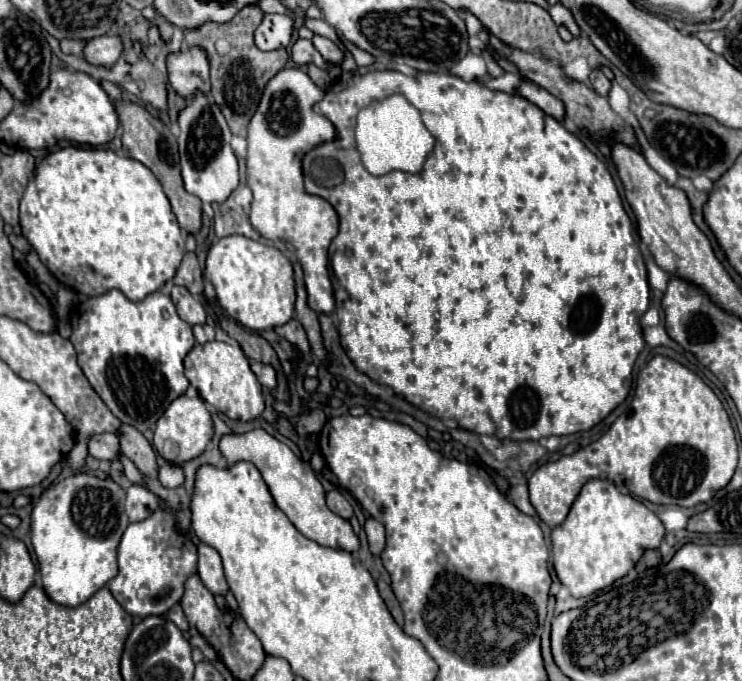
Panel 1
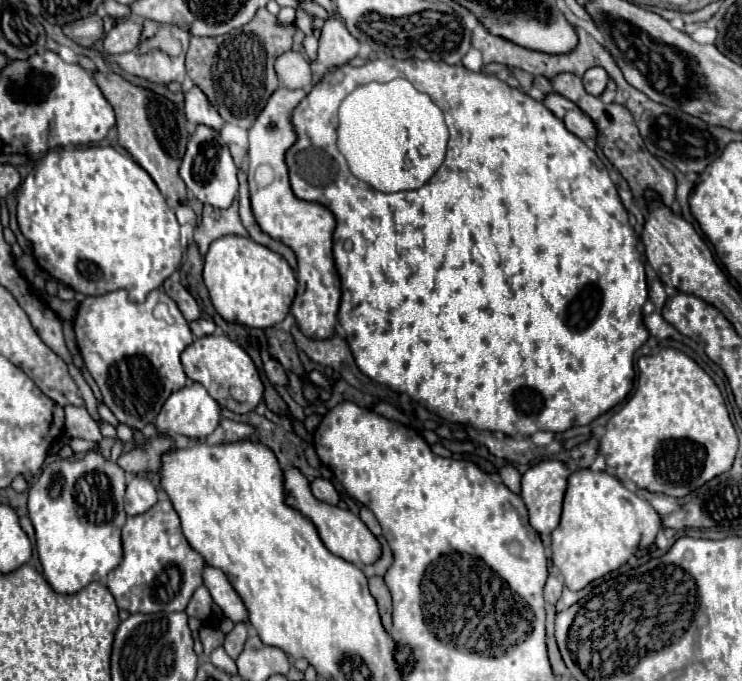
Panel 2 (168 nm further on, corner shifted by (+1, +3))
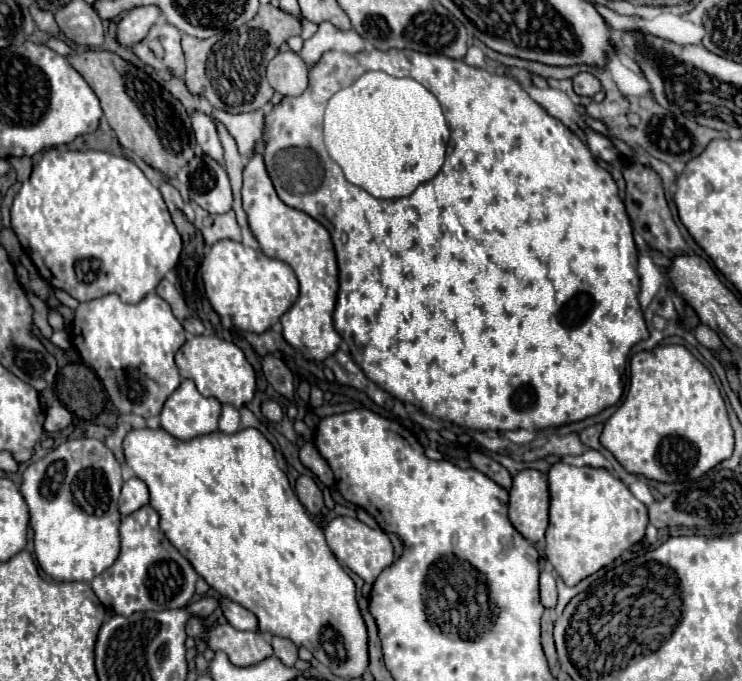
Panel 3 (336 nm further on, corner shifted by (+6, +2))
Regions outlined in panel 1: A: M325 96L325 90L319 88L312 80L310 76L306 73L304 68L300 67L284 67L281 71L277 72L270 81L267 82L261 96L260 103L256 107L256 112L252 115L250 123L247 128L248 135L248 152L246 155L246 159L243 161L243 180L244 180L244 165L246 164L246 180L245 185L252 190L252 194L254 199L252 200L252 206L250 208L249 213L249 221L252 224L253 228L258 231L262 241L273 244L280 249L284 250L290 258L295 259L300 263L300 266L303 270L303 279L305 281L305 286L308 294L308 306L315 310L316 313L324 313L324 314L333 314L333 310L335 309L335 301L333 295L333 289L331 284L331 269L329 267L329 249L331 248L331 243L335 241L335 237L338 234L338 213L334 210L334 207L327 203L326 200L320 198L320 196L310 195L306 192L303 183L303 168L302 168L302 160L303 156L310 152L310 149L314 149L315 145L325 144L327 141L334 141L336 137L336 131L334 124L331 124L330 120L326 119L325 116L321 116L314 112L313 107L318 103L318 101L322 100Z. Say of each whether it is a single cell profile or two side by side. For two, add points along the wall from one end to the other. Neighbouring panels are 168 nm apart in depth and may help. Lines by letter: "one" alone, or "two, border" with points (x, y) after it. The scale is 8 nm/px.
A: one

